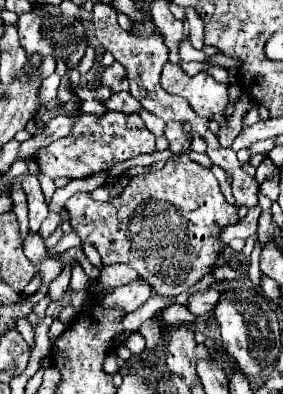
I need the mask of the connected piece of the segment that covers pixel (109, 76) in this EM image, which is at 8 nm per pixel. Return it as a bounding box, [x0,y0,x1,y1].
[101,62,129,92]

